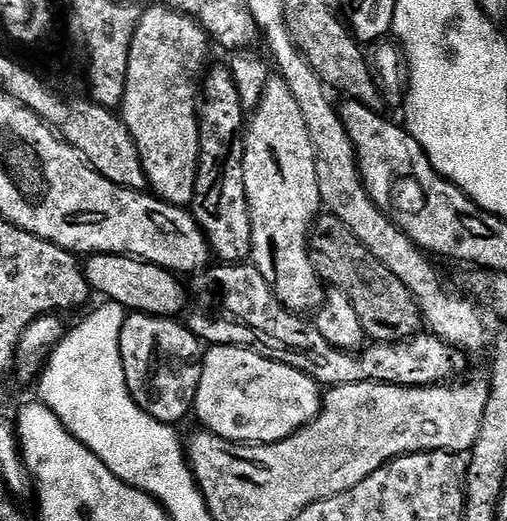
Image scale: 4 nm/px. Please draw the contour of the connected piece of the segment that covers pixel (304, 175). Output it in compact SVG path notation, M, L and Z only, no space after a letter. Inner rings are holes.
M278 74L269 75L266 90L258 106L251 109L247 117L242 133L242 159L246 202L250 210L251 263L255 264L262 278L266 278L274 295L291 312L311 313L319 308L326 291L325 285L316 275L308 253L308 234L312 231L316 217L322 212L318 194L316 155L314 142L310 142L310 130L306 130L306 121L302 118L302 109L298 106L294 94L290 94L290 86L286 86L286 82Z

